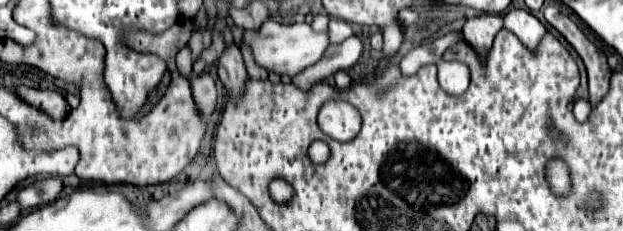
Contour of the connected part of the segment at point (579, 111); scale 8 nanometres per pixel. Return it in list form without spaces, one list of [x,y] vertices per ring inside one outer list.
[[[576,101],[574,103],[574,117],[576,117],[576,121],[580,121],[580,123],[584,123],[584,121],[588,121],[588,115],[590,115],[590,103],[588,101]]]

